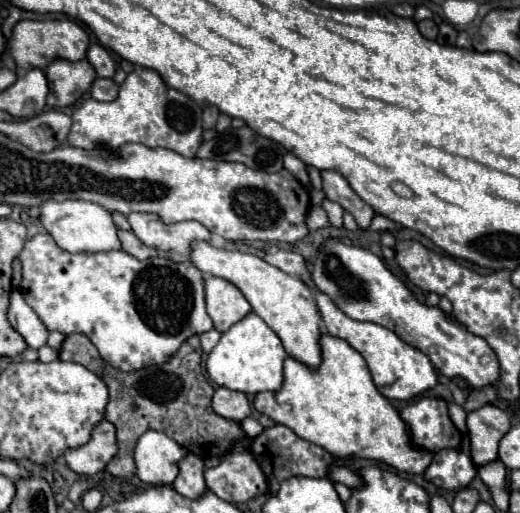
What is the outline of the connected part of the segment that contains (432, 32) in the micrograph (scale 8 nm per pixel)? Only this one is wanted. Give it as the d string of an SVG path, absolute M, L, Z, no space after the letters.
M426 19L426 21L418 21L418 29L426 39L436 39L438 37L438 27L434 21Z

